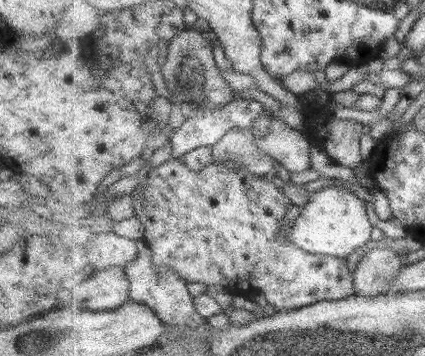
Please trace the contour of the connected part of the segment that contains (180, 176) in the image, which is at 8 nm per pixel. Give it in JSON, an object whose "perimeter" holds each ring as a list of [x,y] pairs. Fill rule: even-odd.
{"perimeter":[[[184,157],[170,158],[166,162],[152,168],[147,176],[141,178],[138,186],[132,191],[132,197],[134,197],[133,208],[135,215],[141,219],[143,225],[145,225],[145,240],[150,243],[154,264],[159,268],[173,268],[178,271],[185,282],[187,283],[203,283],[206,286],[223,286],[230,292],[242,292],[245,289],[253,287],[258,294],[264,297],[270,305],[273,305],[276,312],[279,311],[295,311],[295,309],[301,309],[309,305],[315,305],[321,301],[339,301],[341,299],[349,299],[356,294],[354,287],[354,274],[349,271],[347,261],[345,258],[338,258],[337,256],[328,256],[321,254],[312,254],[300,247],[297,247],[290,240],[290,229],[288,233],[281,231],[281,224],[283,223],[283,217],[287,213],[287,209],[291,207],[291,199],[283,193],[283,190],[272,182],[266,181],[263,176],[251,173],[248,169],[237,168],[227,169],[222,162],[212,162],[208,166],[205,166],[202,170],[192,171],[183,163]]]}

